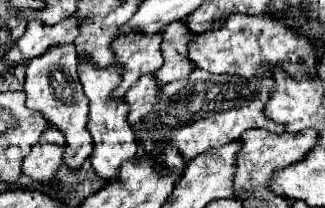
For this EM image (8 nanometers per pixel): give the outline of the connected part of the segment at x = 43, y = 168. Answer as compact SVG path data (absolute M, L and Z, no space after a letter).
M47 127L31 153L23 159L23 173L33 181L53 183L57 169L63 163L63 135L55 127Z

